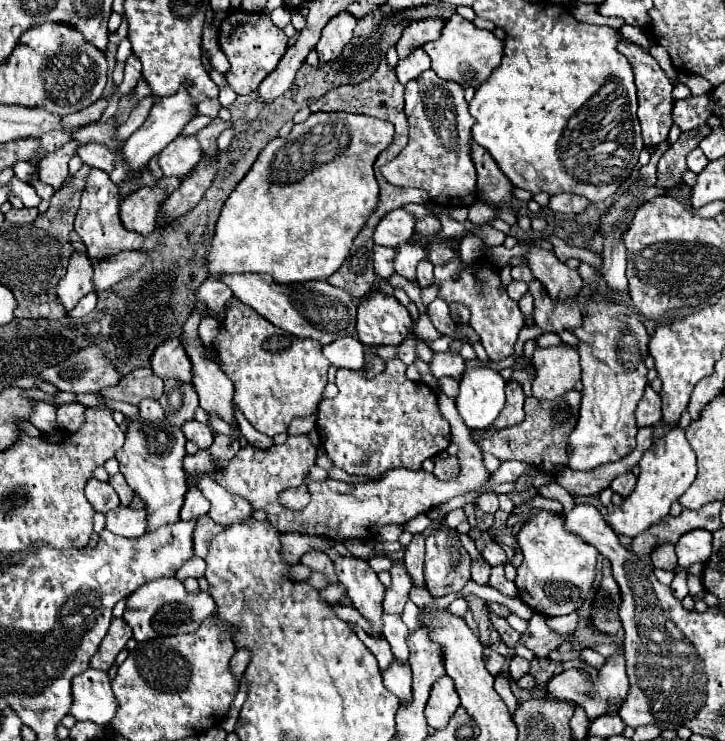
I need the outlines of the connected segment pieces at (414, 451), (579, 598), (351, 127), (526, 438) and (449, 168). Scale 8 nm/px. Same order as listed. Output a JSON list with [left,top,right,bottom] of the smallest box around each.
[[317,358,451,478],[517,512,599,616],[207,112,393,284],[479,390,581,476],[381,70,477,206]]

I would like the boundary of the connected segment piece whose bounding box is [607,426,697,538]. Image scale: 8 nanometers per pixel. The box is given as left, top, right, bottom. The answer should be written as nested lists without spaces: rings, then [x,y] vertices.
[[[673,426],[643,454],[639,468],[641,468],[641,474],[631,496],[625,498],[621,506],[609,506],[607,510],[609,526],[617,534],[623,534],[629,538],[635,538],[637,534],[647,530],[651,524],[665,518],[669,514],[671,504],[693,484],[697,474],[695,452],[685,438],[685,430],[681,426]]]

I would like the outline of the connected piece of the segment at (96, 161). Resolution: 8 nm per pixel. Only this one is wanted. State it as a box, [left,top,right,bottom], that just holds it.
[77,144,115,172]

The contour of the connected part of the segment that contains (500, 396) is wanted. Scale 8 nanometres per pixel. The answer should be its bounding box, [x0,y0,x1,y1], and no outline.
[457,368,505,430]

